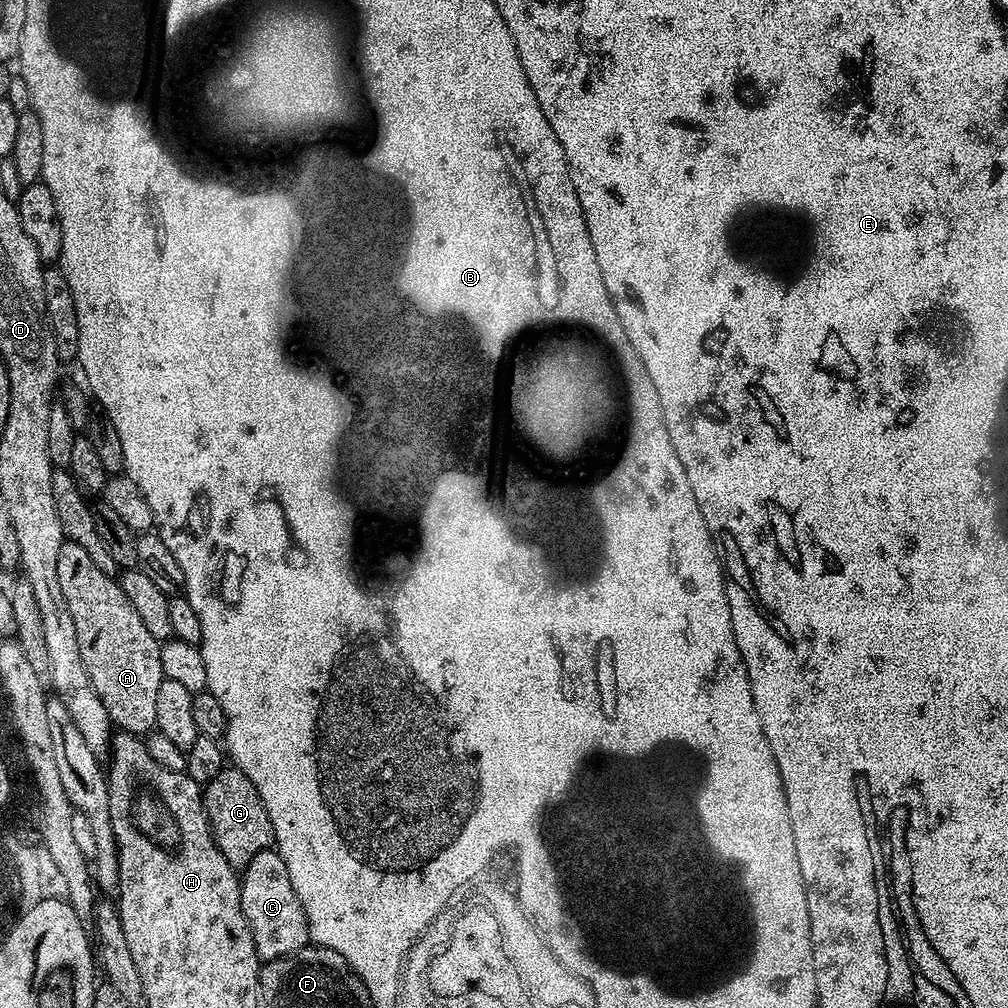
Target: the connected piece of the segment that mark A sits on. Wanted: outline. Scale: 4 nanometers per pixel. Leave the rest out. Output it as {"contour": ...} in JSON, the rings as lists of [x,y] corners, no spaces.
{"contour":[[[65,542],[62,550],[58,550],[58,583],[62,585],[62,598],[66,598],[70,618],[74,618],[78,650],[82,650],[86,674],[90,674],[90,682],[94,690],[98,690],[98,698],[102,698],[102,706],[106,706],[113,725],[122,732],[147,734],[153,731],[158,718],[158,690],[165,680],[160,657],[161,641],[146,630],[142,618],[138,618],[134,606],[130,606],[130,598],[122,594],[119,583],[98,570],[98,566],[94,566],[94,558],[82,547]]]}

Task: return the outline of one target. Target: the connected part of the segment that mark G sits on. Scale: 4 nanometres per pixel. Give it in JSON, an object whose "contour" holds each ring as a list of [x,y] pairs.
{"contour":[[[226,766],[218,774],[218,778],[203,785],[202,791],[204,809],[218,850],[222,850],[226,862],[230,862],[233,868],[243,870],[250,858],[254,858],[254,854],[273,847],[272,823],[262,806],[262,798],[254,782],[250,782],[246,774],[242,774],[235,766]]]}

